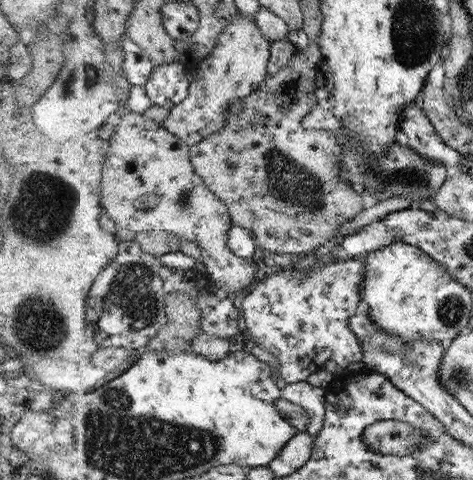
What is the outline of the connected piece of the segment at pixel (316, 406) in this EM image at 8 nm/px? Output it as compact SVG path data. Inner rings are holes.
M308 381L299 383L283 383L283 398L305 407L311 415L309 433L317 436L323 431L323 417L325 415L325 389L314 387Z

